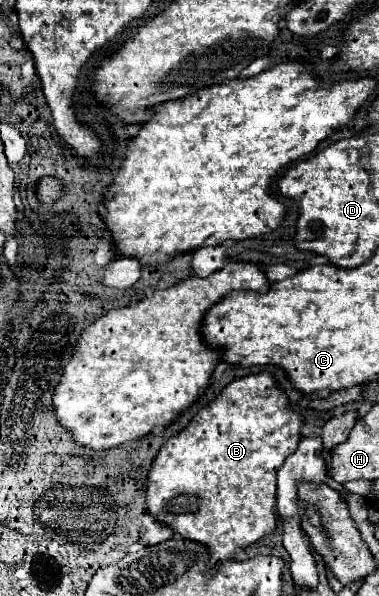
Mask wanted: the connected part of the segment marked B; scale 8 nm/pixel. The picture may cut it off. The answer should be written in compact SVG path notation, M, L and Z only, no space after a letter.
M268 370L264 372L258 372L258 374L250 374L250 376L244 376L244 378L238 378L234 382L230 382L208 406L204 406L202 410L198 410L194 414L194 418L190 420L190 424L178 432L178 436L172 436L168 438L160 452L156 454L154 462L152 462L152 468L148 472L148 484L146 484L146 512L158 520L160 524L168 526L174 534L178 534L180 538L184 540L192 540L192 542L198 542L202 546L208 548L210 552L210 568L218 562L224 562L228 558L234 556L236 550L244 550L248 548L250 544L254 544L256 540L260 540L264 534L272 532L276 528L276 514L274 514L274 502L276 502L276 472L278 468L284 464L284 460L296 450L296 444L300 442L300 428L302 428L304 420L294 414L290 408L288 408L288 398L286 394L276 386L276 380L270 376Z

